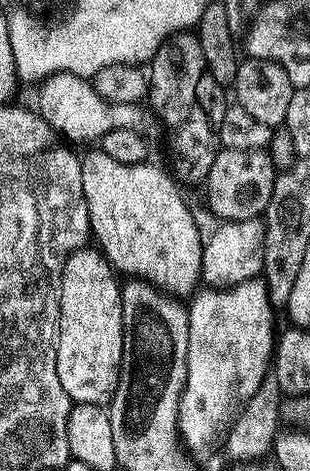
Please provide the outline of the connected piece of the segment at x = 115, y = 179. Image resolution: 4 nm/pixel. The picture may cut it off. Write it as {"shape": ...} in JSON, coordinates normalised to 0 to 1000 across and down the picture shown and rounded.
{"shape":[[[297,316],[284,333],[265,335],[261,397],[274,397],[303,518],[374,582],[397,586],[400,580],[400,590],[477,597],[565,635],[613,633],[648,605],[661,503],[658,497],[642,497],[642,478],[629,471],[600,423],[565,403],[568,378],[548,365],[523,367],[490,346],[394,350],[377,346],[377,338],[352,338],[352,329],[339,329],[329,316]]]}

